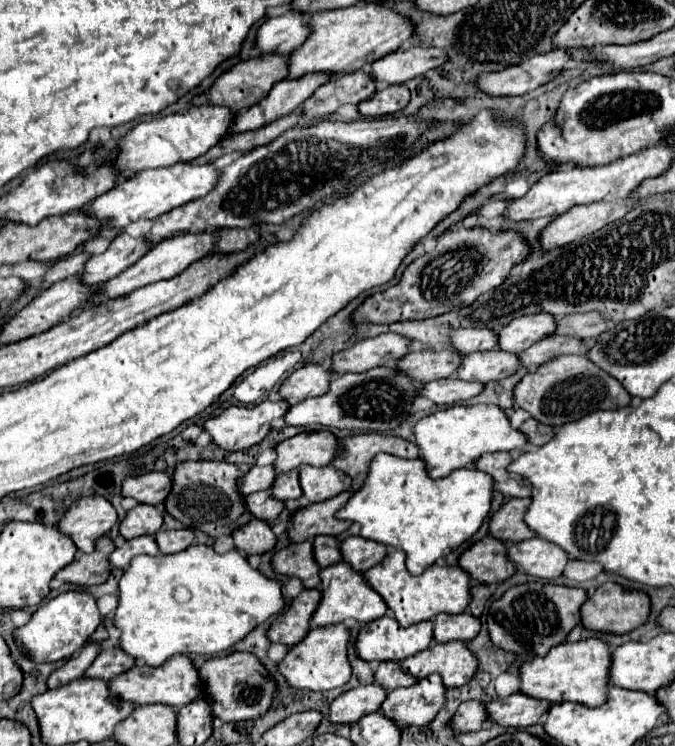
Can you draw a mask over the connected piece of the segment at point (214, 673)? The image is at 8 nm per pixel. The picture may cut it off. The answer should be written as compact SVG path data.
M234 652L228 656L210 658L202 664L198 674L206 684L208 702L212 706L214 718L220 718L224 722L244 722L262 716L270 708L276 694L276 686L266 674L266 668L258 662L254 654L248 652Z

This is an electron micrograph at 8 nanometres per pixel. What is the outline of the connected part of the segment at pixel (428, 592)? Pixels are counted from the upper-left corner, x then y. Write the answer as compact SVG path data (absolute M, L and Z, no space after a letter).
M388 548L380 564L364 572L366 582L376 590L386 606L392 610L400 626L408 628L412 624L434 620L438 614L460 614L470 604L470 576L458 566L430 566L420 576L410 576L406 572L406 560L396 548Z

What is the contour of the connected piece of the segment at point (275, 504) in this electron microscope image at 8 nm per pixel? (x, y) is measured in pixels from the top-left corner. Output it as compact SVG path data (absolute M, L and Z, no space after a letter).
M254 492L254 494L246 496L246 506L248 506L252 518L272 522L272 520L276 520L278 514L282 512L284 502L274 500L274 498L270 496L270 492Z

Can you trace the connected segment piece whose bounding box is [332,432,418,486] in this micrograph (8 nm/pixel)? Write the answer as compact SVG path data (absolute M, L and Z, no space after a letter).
M378 432L346 436L346 438L338 440L338 446L340 446L340 450L338 450L338 456L332 460L332 466L346 472L354 480L354 486L358 486L366 478L366 468L368 468L370 460L380 452L386 452L386 454L392 454L392 456L398 456L398 458L418 458L418 448L414 448L412 442L408 442L404 438L396 438L396 436L378 434Z

